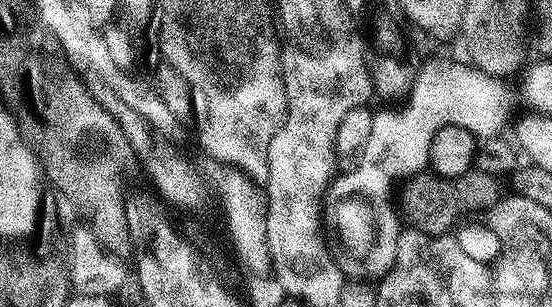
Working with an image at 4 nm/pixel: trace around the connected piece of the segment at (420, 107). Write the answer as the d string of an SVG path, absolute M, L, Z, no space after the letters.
M436 58L424 59L422 61L423 65L418 65L415 74L415 81L411 87L411 94L410 96L406 97L405 103L402 105L404 108L401 109L400 112L376 111L374 113L373 130L369 130L369 142L365 142L363 151L359 153L357 159L354 161L354 164L356 163L355 169L353 169L352 172L345 173L344 176L342 176L342 174L336 175L334 179L332 179L331 183L327 186L327 191L321 205L321 220L325 225L326 235L329 237L330 243L333 245L333 252L337 257L337 263L346 277L361 278L357 276L364 276L364 278L362 278L364 281L371 282L371 279L374 281L376 278L383 277L384 274L387 273L388 269L390 269L394 264L397 238L399 237L401 231L401 225L399 225L399 220L396 214L393 212L389 202L391 198L391 184L394 182L394 180L396 180L396 182L402 181L404 178L414 176L416 172L424 171L424 169L428 167L429 146L433 142L433 134L437 134L437 130L441 130L445 126L461 126L465 130L469 130L471 133L473 133L476 138L495 138L502 133L499 131L506 126L507 119L509 119L511 116L511 92L509 89L507 89L508 81L506 79L485 74L480 68L476 68L474 64L464 62L462 59L460 59L461 61L435 59Z

